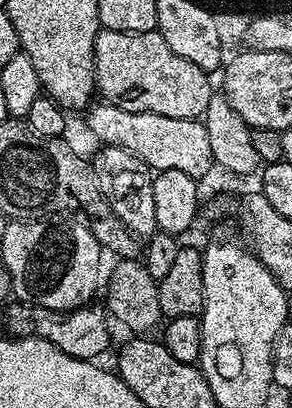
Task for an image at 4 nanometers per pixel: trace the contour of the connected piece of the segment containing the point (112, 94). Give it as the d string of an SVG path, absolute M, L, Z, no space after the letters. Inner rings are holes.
M100 30L95 42L95 85L98 94L114 107L129 113L157 113L161 117L199 119L213 94L212 76L197 69L193 61L177 57L158 30L121 33Z

